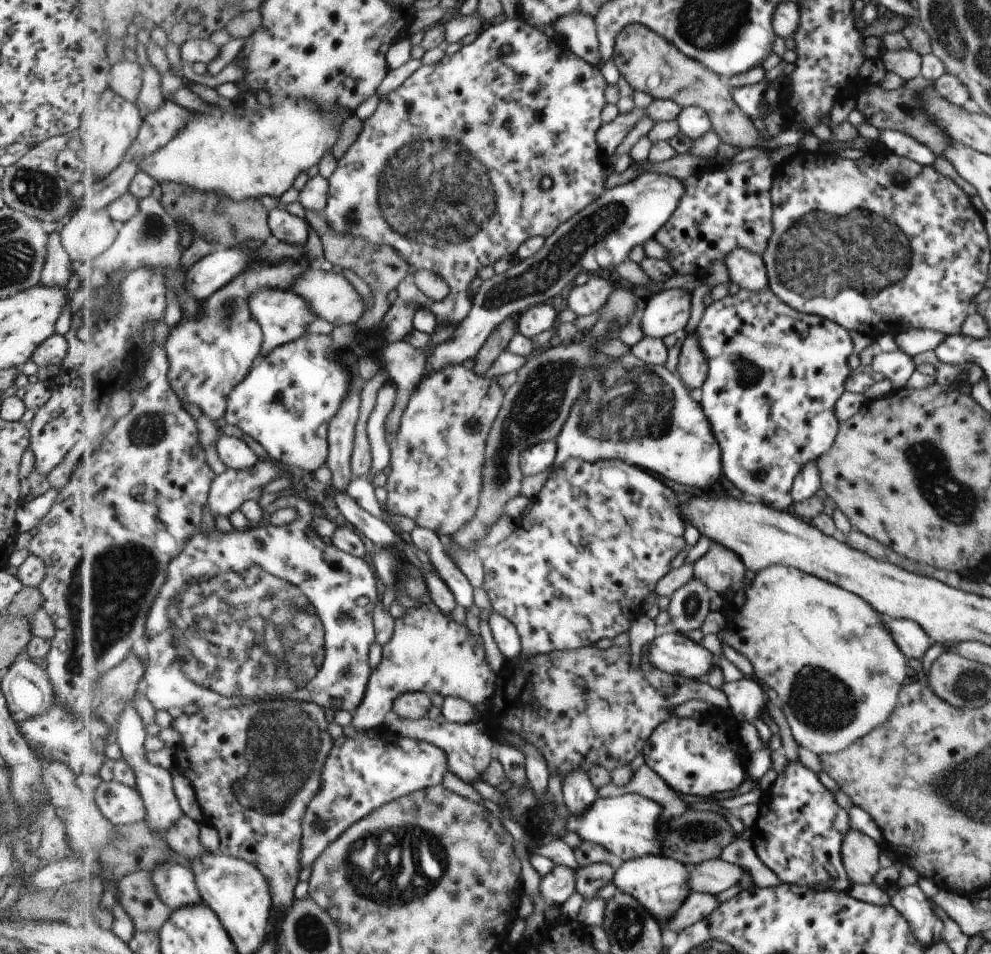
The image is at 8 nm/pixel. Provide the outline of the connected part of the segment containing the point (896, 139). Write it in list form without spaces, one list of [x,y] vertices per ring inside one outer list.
[[[891,129],[879,131],[877,140],[884,144],[885,151],[890,154],[910,158],[920,165],[931,165],[935,160],[934,154],[926,146],[919,144],[913,140],[913,137],[903,134],[901,131]]]

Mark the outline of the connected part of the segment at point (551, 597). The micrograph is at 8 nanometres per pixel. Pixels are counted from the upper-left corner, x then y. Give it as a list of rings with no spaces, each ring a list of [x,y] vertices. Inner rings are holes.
[[[573,457],[565,461],[542,486],[541,492],[533,499],[533,505],[522,516],[516,518],[517,528],[491,550],[484,560],[485,578],[482,588],[489,596],[492,608],[515,624],[522,638],[521,658],[536,654],[565,652],[566,650],[593,647],[603,638],[617,638],[619,634],[627,632],[631,624],[643,614],[643,600],[657,588],[657,583],[671,570],[673,558],[690,546],[686,541],[686,523],[682,517],[682,510],[673,488],[669,488],[661,479],[649,474],[649,471],[632,465],[624,460],[605,460],[589,462],[582,458]]]

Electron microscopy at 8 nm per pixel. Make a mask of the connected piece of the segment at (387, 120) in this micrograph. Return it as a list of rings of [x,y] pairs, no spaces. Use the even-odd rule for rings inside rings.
[[[507,18],[481,32],[472,43],[461,47],[456,53],[449,56],[444,55],[435,64],[423,65],[397,90],[391,91],[380,102],[376,113],[363,122],[361,134],[338,161],[338,166],[328,179],[330,197],[324,210],[326,219],[338,231],[350,232],[358,238],[368,240],[369,243],[391,245],[416,270],[425,268],[443,274],[451,294],[445,300],[433,301],[428,309],[434,316],[436,326],[456,327],[465,319],[472,307],[473,302],[467,292],[481,268],[495,264],[497,260],[501,260],[505,256],[516,256],[519,247],[534,236],[541,235],[545,238],[551,236],[562,224],[570,221],[576,214],[585,210],[607,192],[605,165],[608,163],[609,157],[603,154],[596,139],[597,131],[605,122],[602,118],[603,109],[608,105],[605,102],[605,90],[607,90],[607,80],[601,72],[601,67],[575,58],[575,54],[569,50],[563,52],[563,45],[557,44],[557,40],[553,44],[551,37],[536,27],[534,28],[525,19]],[[505,44],[511,47],[506,55],[501,52],[501,48]],[[545,176],[552,180],[552,185],[548,189],[541,186],[541,180]]]

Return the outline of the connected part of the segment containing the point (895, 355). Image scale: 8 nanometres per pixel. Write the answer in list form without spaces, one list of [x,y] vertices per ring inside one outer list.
[[[877,350],[874,352],[868,370],[883,374],[885,379],[891,383],[892,390],[895,390],[905,387],[905,382],[915,370],[915,364],[913,359],[901,350],[894,352]]]

